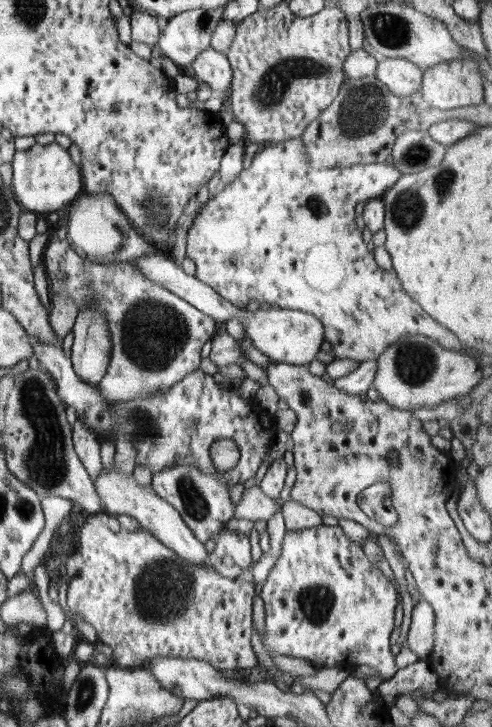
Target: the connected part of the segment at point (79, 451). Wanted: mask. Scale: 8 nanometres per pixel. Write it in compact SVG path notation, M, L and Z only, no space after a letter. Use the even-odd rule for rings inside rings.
M76 420L72 430L76 454L84 464L87 474L95 480L103 470L100 462L101 439L80 420Z

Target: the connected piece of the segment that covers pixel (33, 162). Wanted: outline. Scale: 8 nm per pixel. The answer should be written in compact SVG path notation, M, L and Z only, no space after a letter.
M56 141L46 146L35 144L24 151L16 151L12 164L11 188L18 204L25 210L45 215L60 210L64 204L72 203L85 191L82 168L76 165L68 149L60 147Z

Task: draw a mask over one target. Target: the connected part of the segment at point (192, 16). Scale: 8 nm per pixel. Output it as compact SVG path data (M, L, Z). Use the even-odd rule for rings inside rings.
M222 7L213 10L199 9L182 12L162 22L163 27L157 44L164 58L169 61L169 67L183 68L192 65L201 52L210 47L212 34L222 22L222 14Z

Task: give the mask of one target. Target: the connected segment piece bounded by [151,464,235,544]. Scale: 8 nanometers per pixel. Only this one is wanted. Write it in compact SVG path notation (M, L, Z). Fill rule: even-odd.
M170 466L152 477L151 488L155 494L166 500L202 543L214 540L226 523L233 518L235 506L230 501L229 488L216 477L203 474L196 466Z

